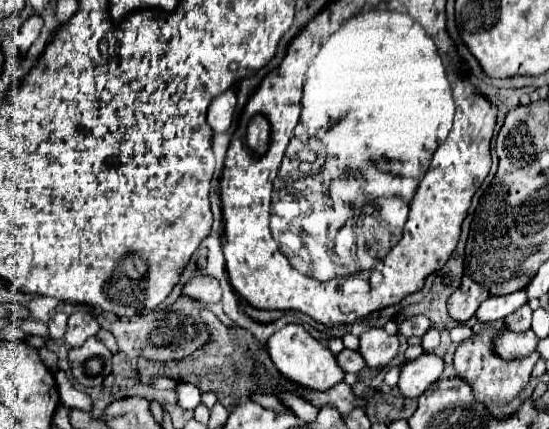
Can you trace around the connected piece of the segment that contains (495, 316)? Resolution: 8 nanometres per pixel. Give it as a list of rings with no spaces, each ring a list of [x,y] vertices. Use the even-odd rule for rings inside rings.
[[[517,291],[517,293],[511,293],[507,297],[493,297],[493,299],[487,299],[479,305],[475,317],[481,323],[493,323],[493,321],[499,321],[499,319],[507,317],[509,313],[513,313],[515,309],[519,309],[525,303],[527,303],[527,293],[525,291]]]

